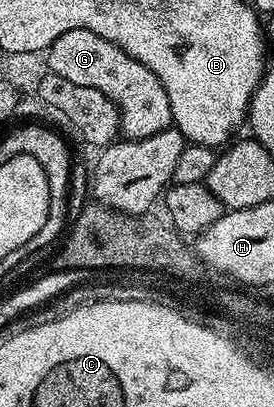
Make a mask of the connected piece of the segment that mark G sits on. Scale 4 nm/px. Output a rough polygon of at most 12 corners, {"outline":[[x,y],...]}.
{"outline":[[86,28],[62,32],[47,69],[98,88],[125,139],[172,126],[162,80]]}

